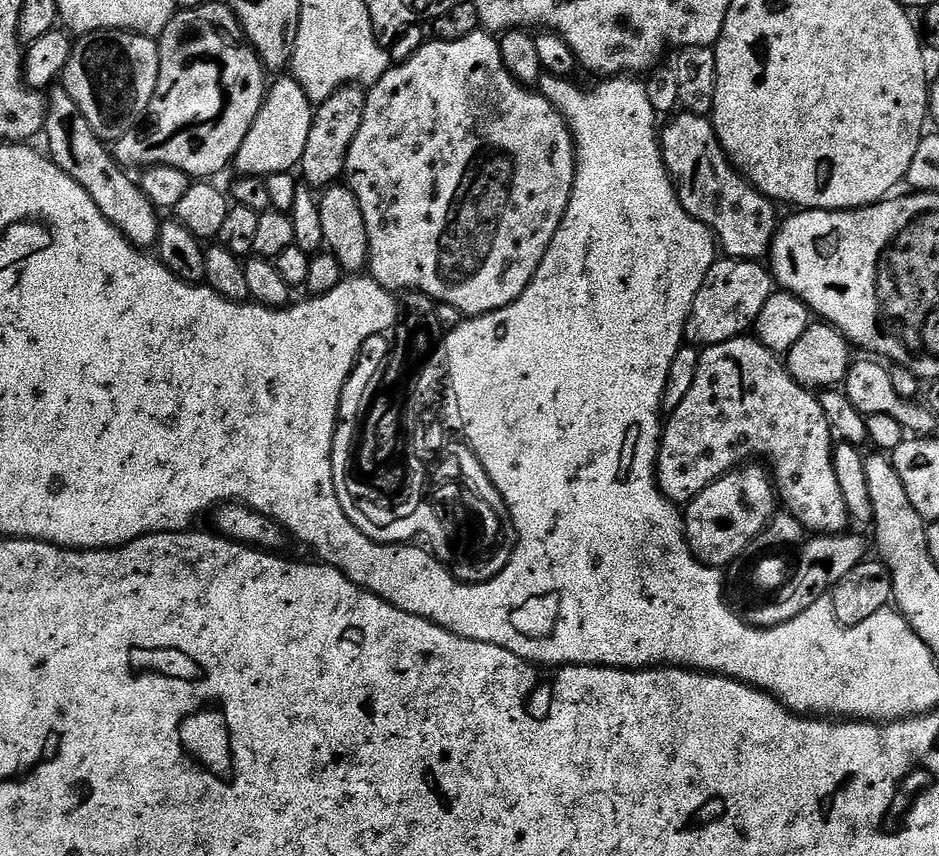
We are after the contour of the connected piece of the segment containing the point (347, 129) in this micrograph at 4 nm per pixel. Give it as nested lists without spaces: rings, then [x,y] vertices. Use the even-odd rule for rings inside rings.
[[[356,82],[343,84],[341,88],[334,90],[334,94],[330,94],[330,98],[326,98],[326,102],[319,104],[313,111],[310,138],[306,138],[306,150],[302,161],[302,169],[304,168],[305,176],[303,179],[305,181],[313,182],[312,180],[317,180],[320,186],[331,186],[341,179],[340,175],[345,175],[352,143],[362,126],[362,118],[365,112],[368,111],[368,92],[360,88],[363,87]]]

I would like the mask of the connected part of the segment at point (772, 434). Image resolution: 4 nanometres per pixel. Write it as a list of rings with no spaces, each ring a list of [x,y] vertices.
[[[745,334],[743,336],[735,336],[732,340],[705,347],[700,353],[700,365],[698,366],[697,377],[694,378],[694,386],[691,387],[686,398],[682,399],[681,405],[672,410],[668,417],[662,428],[658,479],[660,487],[664,489],[665,493],[671,499],[677,502],[687,501],[702,491],[706,485],[711,484],[713,480],[719,480],[721,476],[728,475],[741,462],[748,462],[753,458],[760,458],[756,456],[769,456],[781,478],[784,480],[793,480],[796,483],[796,488],[800,491],[800,496],[804,499],[805,506],[812,512],[820,512],[821,529],[819,531],[821,533],[843,533],[849,527],[847,524],[850,524],[850,517],[846,500],[842,494],[842,486],[838,482],[838,474],[835,472],[833,432],[831,430],[831,424],[827,420],[826,411],[820,405],[820,396],[815,391],[809,390],[805,385],[797,382],[792,377],[791,372],[788,371],[785,361],[777,353],[771,352],[755,335]]]

